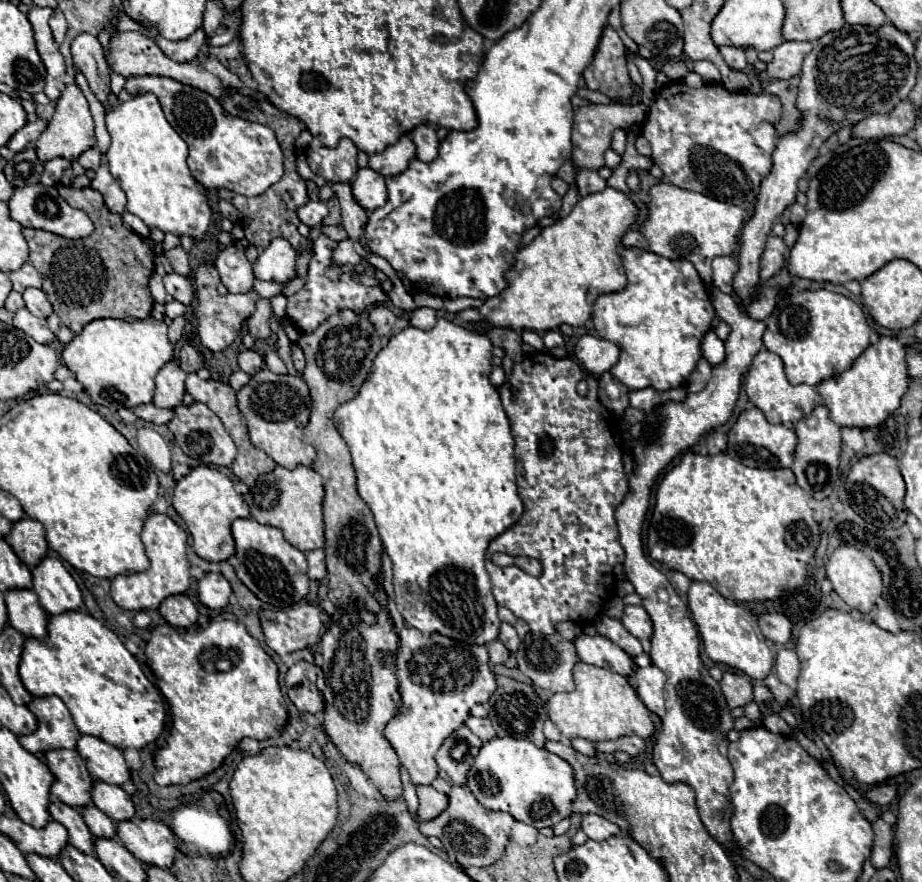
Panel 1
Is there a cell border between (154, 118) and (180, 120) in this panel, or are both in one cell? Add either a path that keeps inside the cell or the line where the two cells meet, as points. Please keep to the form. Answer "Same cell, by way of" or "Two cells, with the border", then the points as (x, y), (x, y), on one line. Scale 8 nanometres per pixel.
Two cells, with the border (138, 95), (150, 92), (158, 98), (168, 123), (172, 125), (180, 134), (180, 137), (188, 144), (188, 167), (191, 169), (194, 179), (205, 190)

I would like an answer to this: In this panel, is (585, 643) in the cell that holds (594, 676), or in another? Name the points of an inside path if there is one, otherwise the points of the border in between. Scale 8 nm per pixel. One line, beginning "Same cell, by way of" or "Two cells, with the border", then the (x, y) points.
Two cells, with the border (579, 660), (590, 665), (596, 665), (596, 667), (610, 669), (610, 671), (628, 678)

